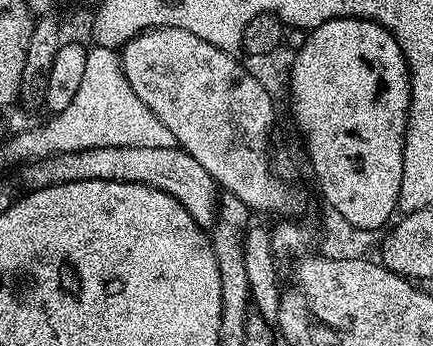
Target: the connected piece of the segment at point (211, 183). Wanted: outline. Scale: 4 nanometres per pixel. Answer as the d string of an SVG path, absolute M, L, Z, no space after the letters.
M108 145L106 148L88 148L80 152L64 152L63 154L51 153L49 156L39 157L29 164L23 165L22 182L30 190L39 190L45 186L56 184L72 184L80 180L116 180L124 183L148 184L149 187L160 188L168 192L174 199L180 200L188 214L205 230L213 229L217 218L217 205L220 190L212 176L192 157L186 150L175 145L172 148L141 148L131 145Z

